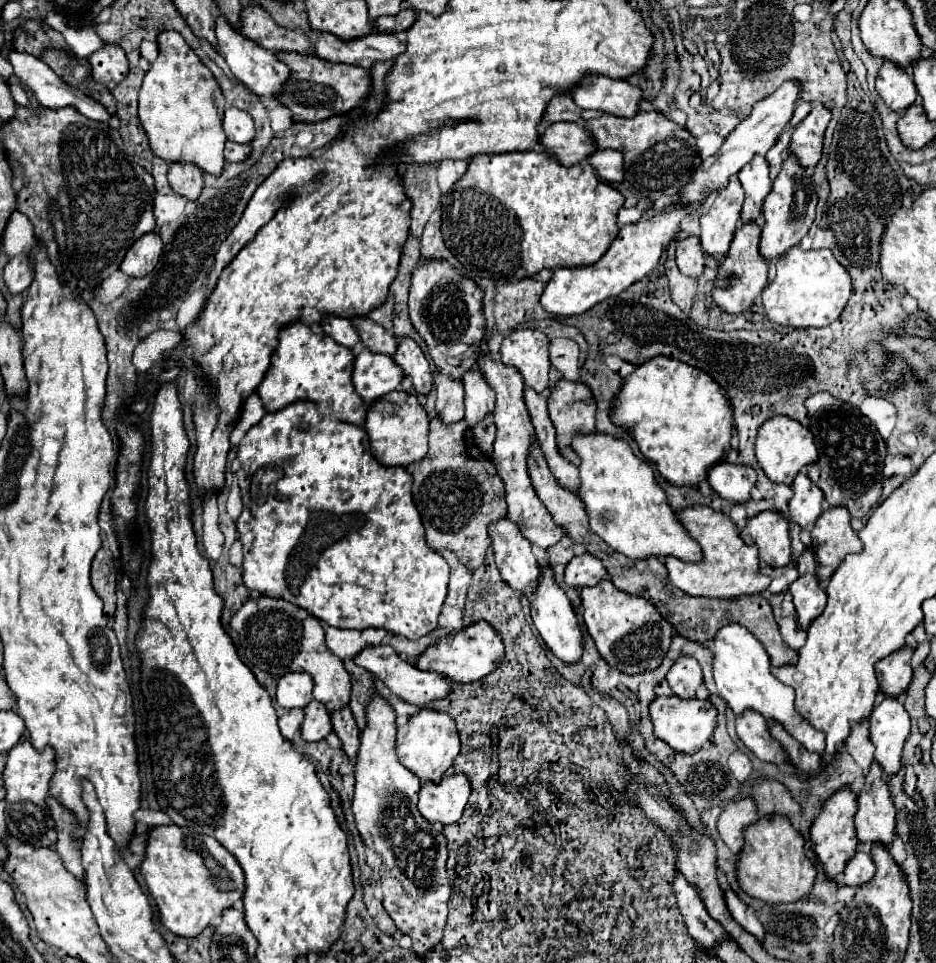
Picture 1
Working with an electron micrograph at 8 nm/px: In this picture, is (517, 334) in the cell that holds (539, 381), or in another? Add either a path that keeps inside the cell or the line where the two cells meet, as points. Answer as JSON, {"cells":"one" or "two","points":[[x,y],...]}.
{"cells":"one","points":[[542,371],[538,361],[534,349]]}

